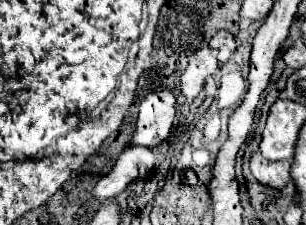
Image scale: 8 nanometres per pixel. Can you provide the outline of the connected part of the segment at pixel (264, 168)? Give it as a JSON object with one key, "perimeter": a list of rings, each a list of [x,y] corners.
{"perimeter":[[[256,152],[250,158],[250,172],[260,184],[280,190],[290,180],[290,162],[288,160],[268,162],[264,160],[264,156],[260,156],[260,152]]]}

